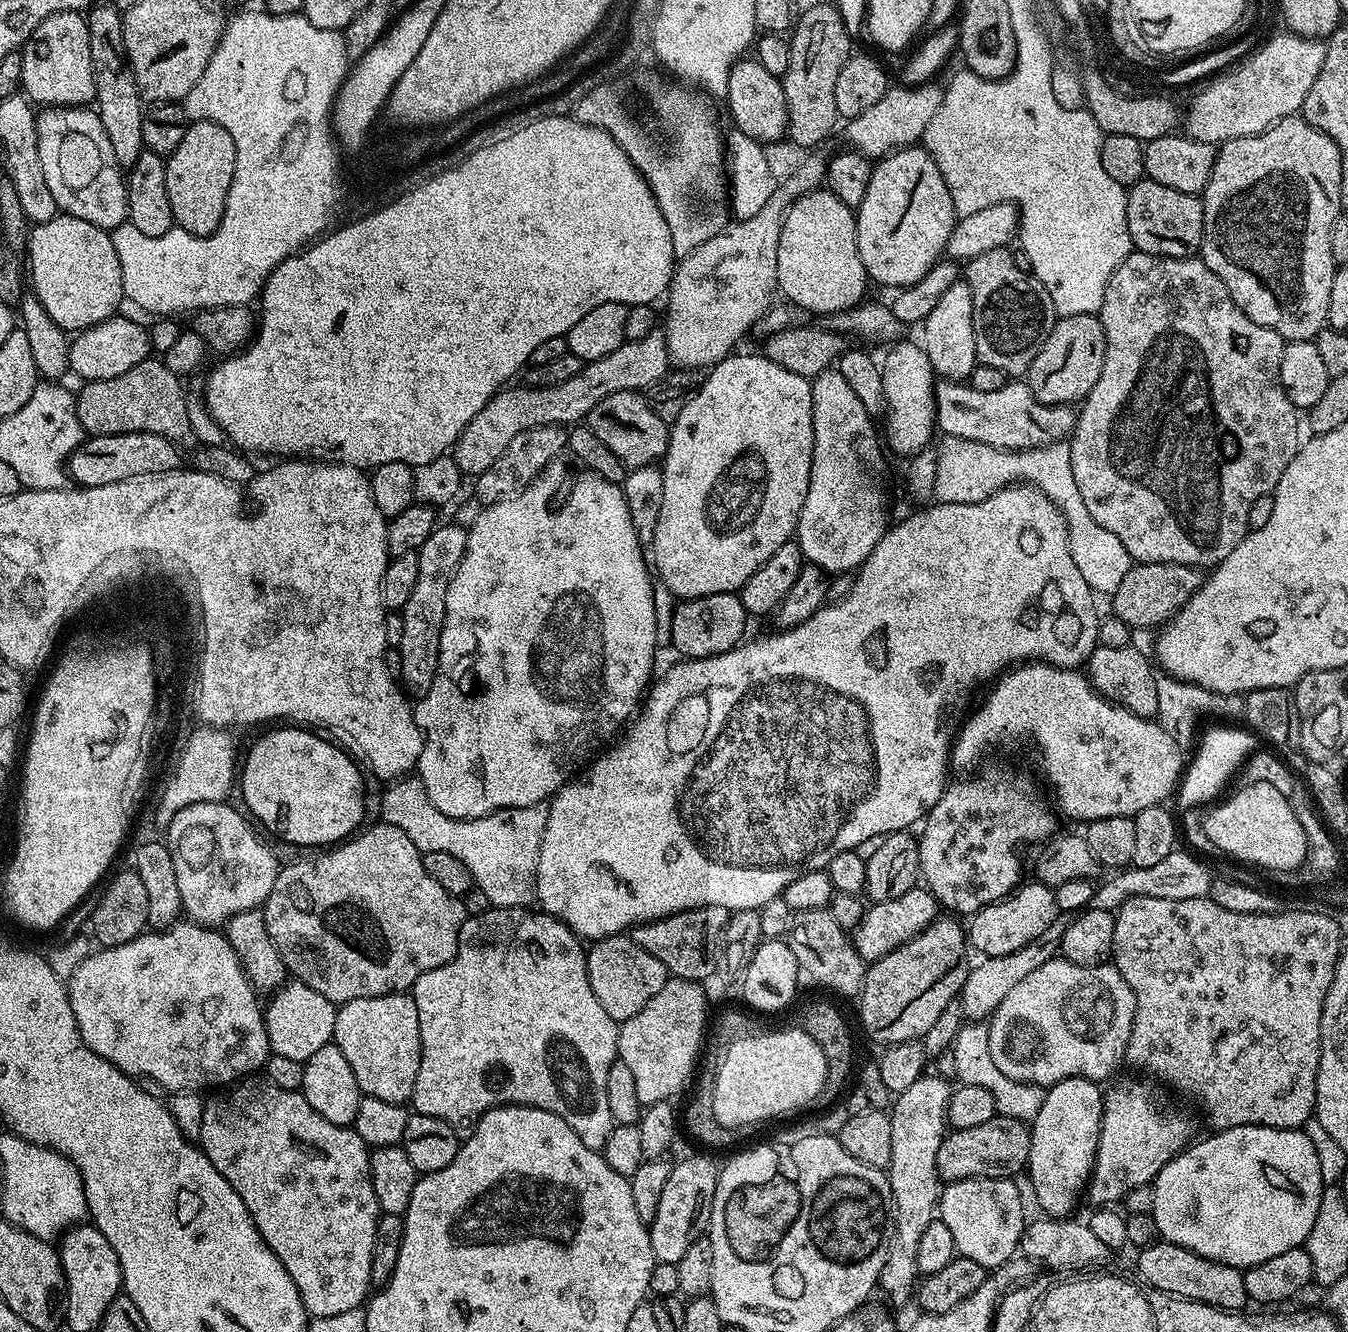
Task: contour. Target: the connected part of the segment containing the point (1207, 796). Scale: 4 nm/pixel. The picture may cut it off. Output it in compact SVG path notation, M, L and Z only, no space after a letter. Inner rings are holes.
M1230 724L1207 725L1199 735L1197 744L1193 751L1193 758L1185 765L1181 775L1181 781L1177 787L1176 799L1184 810L1194 810L1213 803L1229 782L1230 778L1247 763L1248 757L1257 751L1258 738L1255 733L1240 726ZM1210 726L1210 727L1208 727ZM1220 793L1220 794L1219 794Z

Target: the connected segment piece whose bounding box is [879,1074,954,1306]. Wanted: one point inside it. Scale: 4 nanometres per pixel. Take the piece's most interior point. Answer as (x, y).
(918, 1122)

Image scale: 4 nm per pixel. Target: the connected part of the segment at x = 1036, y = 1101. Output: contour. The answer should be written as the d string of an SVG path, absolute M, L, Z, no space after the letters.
M968 1022L960 1028L955 1042L950 1046L955 1059L955 1079L961 1085L980 1086L993 1095L996 1111L1001 1116L1031 1122L1041 1109L1046 1090L1043 1085L1014 1081L999 1072L990 1054L988 1027L982 1022Z

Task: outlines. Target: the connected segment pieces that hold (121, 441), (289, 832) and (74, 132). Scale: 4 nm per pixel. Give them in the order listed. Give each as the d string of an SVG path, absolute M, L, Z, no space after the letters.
M131 432L122 435L89 437L75 449L66 461L69 477L81 487L110 485L112 482L125 481L126 478L141 477L145 474L166 474L181 467L182 461L177 445L170 443L158 434Z
M307 727L273 728L276 729L266 733L249 750L245 760L243 757L242 767L238 772L238 792L240 788L244 795L243 807L261 829L269 828L274 835L281 836L288 844L301 844L304 848L312 848L315 844L336 846L347 841L361 827L360 819L364 816L364 780L360 777L361 769L357 761L339 744Z
M88 106L74 108L45 107L36 117L36 129L38 130L38 162L42 162L42 174L46 178L46 186L50 186L50 194L54 194L54 202L61 213L82 218L82 222L90 222L94 226L105 230L111 230L128 220L128 186L125 173L122 171L118 158L114 158L114 146L110 146L110 137L106 135L106 126L102 126L99 112Z

